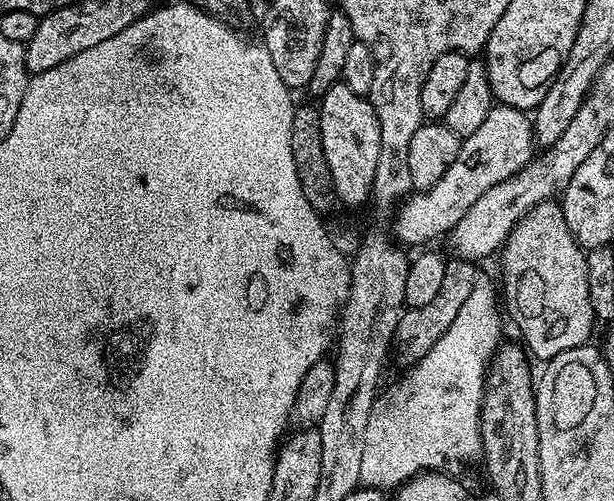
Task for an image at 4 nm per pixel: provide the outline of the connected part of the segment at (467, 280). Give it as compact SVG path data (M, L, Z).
M452 256L447 260L445 279L437 291L437 296L424 305L404 308L395 332L397 344L393 349L394 356L399 356L401 360L407 362L407 365L414 364L431 350L433 343L437 343L437 339L441 339L441 335L445 335L445 331L449 331L453 319L457 319L462 305L466 302L470 292L473 291L477 280L475 268L477 268L476 262L469 261L465 257Z

